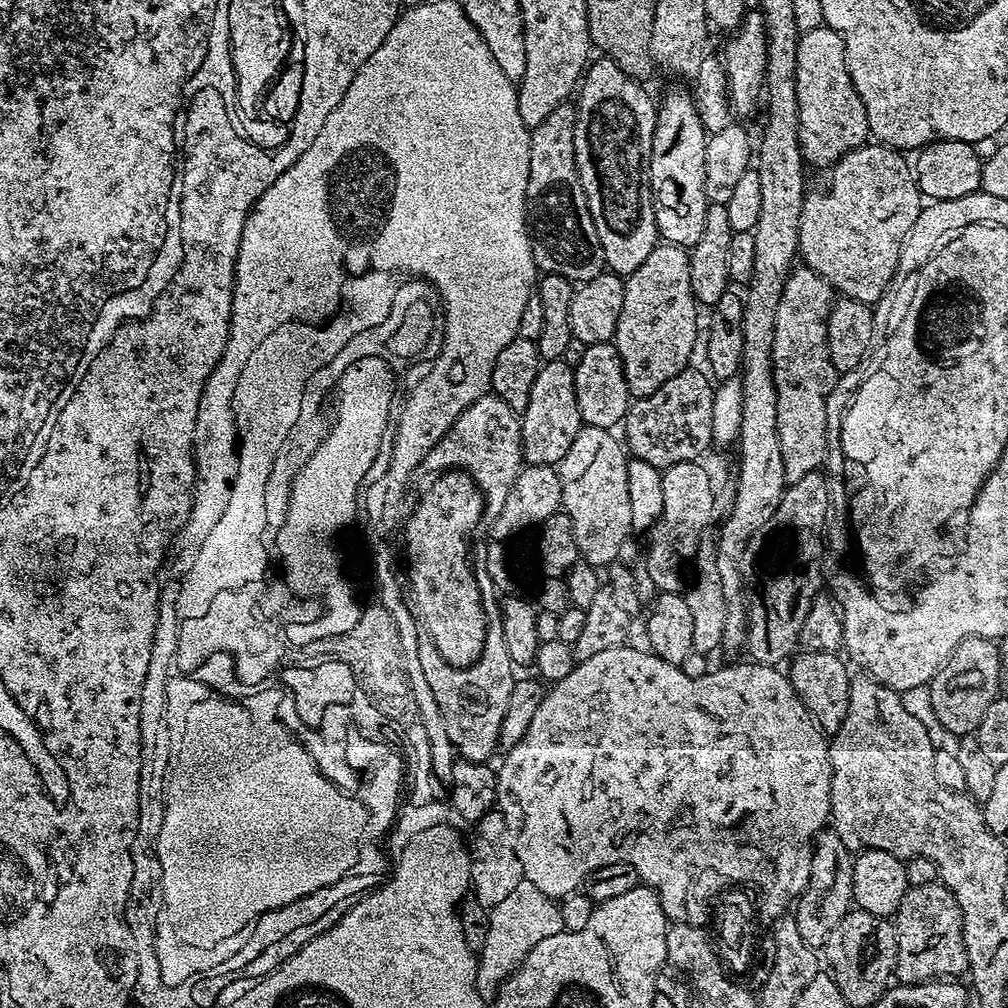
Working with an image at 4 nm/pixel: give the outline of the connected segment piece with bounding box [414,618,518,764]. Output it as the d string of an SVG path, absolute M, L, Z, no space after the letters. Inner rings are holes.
M498 618L489 619L482 654L469 668L455 668L438 654L435 645L423 643L415 645L416 664L422 666L422 674L426 674L434 702L438 702L438 714L442 714L442 726L446 726L446 738L450 738L455 755L475 764L489 763L500 748L502 718L506 718L510 690L514 690L518 679L517 669L502 639L502 622Z

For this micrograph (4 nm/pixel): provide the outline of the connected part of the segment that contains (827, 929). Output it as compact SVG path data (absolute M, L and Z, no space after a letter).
M825 830L816 835L816 843L812 846L812 877L808 879L808 887L795 901L797 904L794 909L798 934L802 934L802 942L812 948L823 949L830 934L834 934L834 926L838 926L838 922L842 922L842 918L853 911L853 859L853 849L844 845L844 839L835 830Z

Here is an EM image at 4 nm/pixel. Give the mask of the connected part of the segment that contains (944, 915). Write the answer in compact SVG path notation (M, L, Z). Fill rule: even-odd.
M939 882L926 886L911 886L902 898L900 908L894 917L896 925L896 955L895 979L901 984L922 984L926 980L942 980L956 978L968 972L968 955L964 945L964 915L954 898L954 894L945 884Z

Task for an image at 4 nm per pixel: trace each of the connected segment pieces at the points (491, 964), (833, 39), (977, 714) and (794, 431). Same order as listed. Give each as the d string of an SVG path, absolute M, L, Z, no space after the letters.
M526 879L518 882L514 891L489 911L488 917L490 931L486 933L486 946L478 949L476 961L476 989L485 1002L491 1002L496 997L508 976L518 970L526 954L530 954L542 938L554 938L554 934L564 931L559 903L553 897L542 894L534 882Z
M821 26L809 32L801 32L796 59L796 89L798 90L798 138L805 165L817 164L818 167L827 169L837 164L850 150L861 148L869 139L866 106L862 106L862 98L858 98L858 90L854 90L854 82L850 78L846 62L844 43L833 28Z
M972 636L963 640L950 654L950 658L934 674L928 683L930 703L934 706L934 714L938 714L938 722L948 731L949 737L959 738L975 733L982 714L1000 695L999 690L999 646L995 640Z
M807 266L793 267L778 302L778 314L774 314L774 346L772 347L772 381L776 387L778 402L778 438L782 446L784 479L793 482L817 471L827 461L830 441L826 402L830 390L836 385L837 370L830 362L828 349L828 311L834 303L834 289L824 277Z

